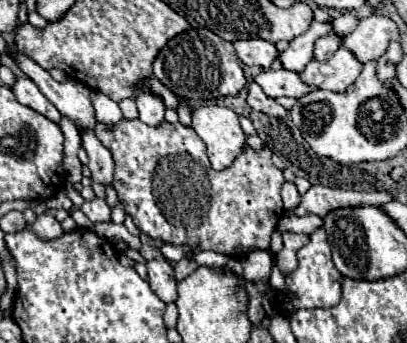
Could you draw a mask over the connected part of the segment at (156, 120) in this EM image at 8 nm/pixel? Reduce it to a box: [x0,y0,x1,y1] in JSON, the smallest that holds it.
[137,87,165,127]

